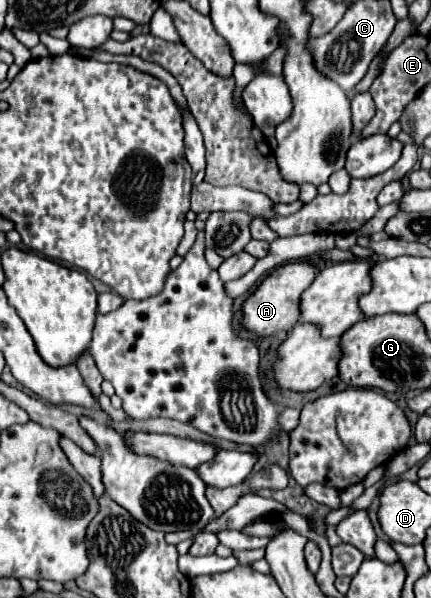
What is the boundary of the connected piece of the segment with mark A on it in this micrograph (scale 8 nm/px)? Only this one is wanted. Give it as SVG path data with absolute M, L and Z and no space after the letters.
M296 261L296 263L286 263L276 267L274 273L268 275L260 283L260 287L246 299L244 327L262 337L276 335L280 331L288 333L300 321L300 295L306 291L306 287L312 285L318 273L320 273L320 267L310 261Z

